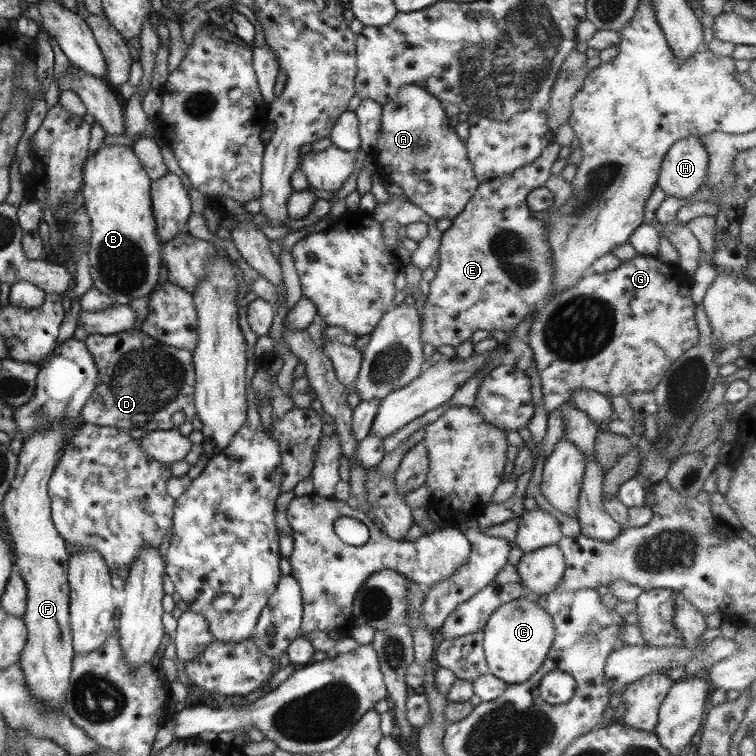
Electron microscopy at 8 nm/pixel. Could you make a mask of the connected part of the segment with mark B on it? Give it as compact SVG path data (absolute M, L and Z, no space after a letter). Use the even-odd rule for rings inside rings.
M103 142L98 149L89 154L82 170L82 190L84 208L91 224L88 238L89 274L92 287L99 290L117 305L128 305L131 300L149 296L157 285L162 244L158 241L151 209L150 184L139 165L132 148L123 146L106 147Z

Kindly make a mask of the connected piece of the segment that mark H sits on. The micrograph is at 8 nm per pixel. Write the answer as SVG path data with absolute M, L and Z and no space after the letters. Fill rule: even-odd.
M686 136L667 150L655 182L666 196L689 199L705 184L708 157L698 138Z

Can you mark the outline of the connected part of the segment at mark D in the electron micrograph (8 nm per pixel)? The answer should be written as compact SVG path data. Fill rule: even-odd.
M133 327L125 332L111 333L109 336L88 334L84 343L97 367L97 378L91 396L81 409L82 423L123 431L174 429L186 437L192 432L191 421L196 414L191 352L185 348L161 344ZM173 412L183 412L183 424L173 426Z

